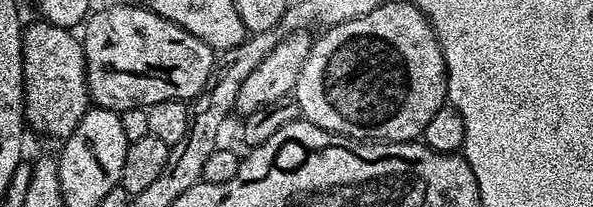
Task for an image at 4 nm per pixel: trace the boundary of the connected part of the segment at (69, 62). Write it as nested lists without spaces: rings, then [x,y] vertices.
[[[37,21],[25,28],[24,31],[24,60],[20,80],[20,99],[24,104],[24,119],[35,133],[41,133],[48,127],[48,137],[65,137],[74,131],[75,125],[84,117],[91,106],[90,96],[86,88],[85,53],[81,42],[70,36],[71,32],[64,27],[55,27],[53,23]]]

